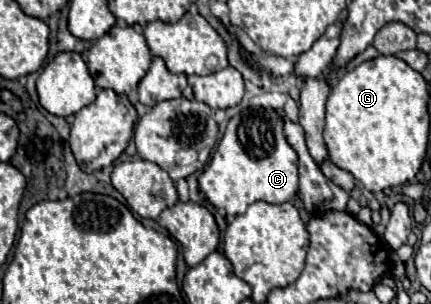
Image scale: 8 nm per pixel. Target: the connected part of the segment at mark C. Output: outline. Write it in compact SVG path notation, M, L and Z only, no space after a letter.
M252 108L236 114L208 164L198 178L206 200L228 216L244 214L254 202L284 204L298 194L298 156L282 134L282 118L274 110Z

